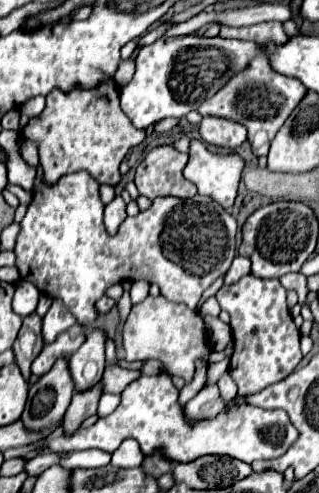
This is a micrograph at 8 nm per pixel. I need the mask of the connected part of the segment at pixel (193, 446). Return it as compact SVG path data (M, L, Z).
M165 373L153 377L141 375L123 389L121 403L111 415L97 419L97 423L89 429L77 429L71 437L57 435L47 441L47 447L55 453L81 449L101 449L113 453L123 439L133 437L139 441L145 455L153 453L155 449L163 449L165 457L181 463L189 463L201 455L229 455L233 459L253 463L259 459L277 459L299 437L299 431L293 427L285 411L267 411L253 405L235 403L215 419L189 423L183 417L183 407L179 405L178 397L179 390Z

